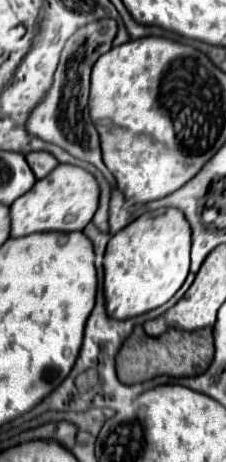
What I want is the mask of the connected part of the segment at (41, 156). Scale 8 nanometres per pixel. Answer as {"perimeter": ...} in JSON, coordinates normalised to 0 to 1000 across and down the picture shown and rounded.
{"perimeter":[[[164,327],[164,331],[128,331],[128,335],[111,335],[119,340],[119,353],[128,353],[128,361],[146,366],[146,374],[155,374],[155,383],[164,387],[190,387],[190,383],[208,383],[261,353],[252,353],[252,344],[235,340],[235,335],[217,335],[217,331],[199,331],[199,327]]]}

